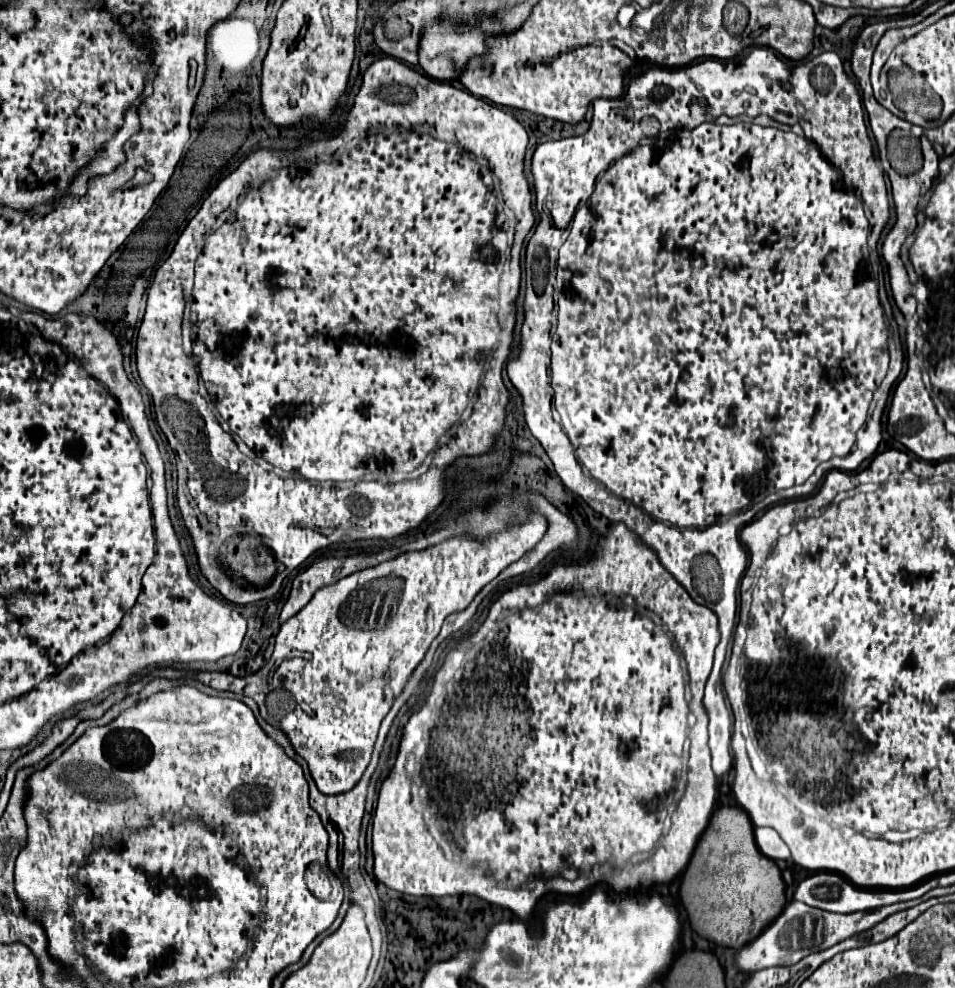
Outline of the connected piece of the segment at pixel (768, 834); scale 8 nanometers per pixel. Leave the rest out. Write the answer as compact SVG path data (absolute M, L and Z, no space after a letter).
M756 827L754 837L756 837L756 843L758 843L760 851L762 851L766 857L770 857L770 859L774 859L774 861L778 861L778 859L788 859L788 857L790 857L788 845L780 839L780 835L778 835L774 829L770 829L770 827Z

